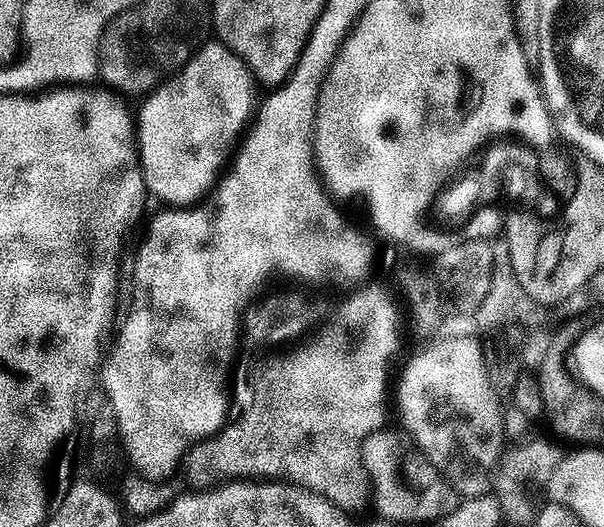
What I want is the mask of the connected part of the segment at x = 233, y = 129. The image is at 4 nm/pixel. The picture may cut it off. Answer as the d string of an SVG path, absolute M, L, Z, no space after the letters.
M211 41L169 82L162 83L145 100L140 114L138 110L138 153L147 193L151 197L153 194L154 197L161 198L164 204L172 208L188 208L199 203L217 185L238 139L245 133L254 114L254 79L248 66L223 42Z

